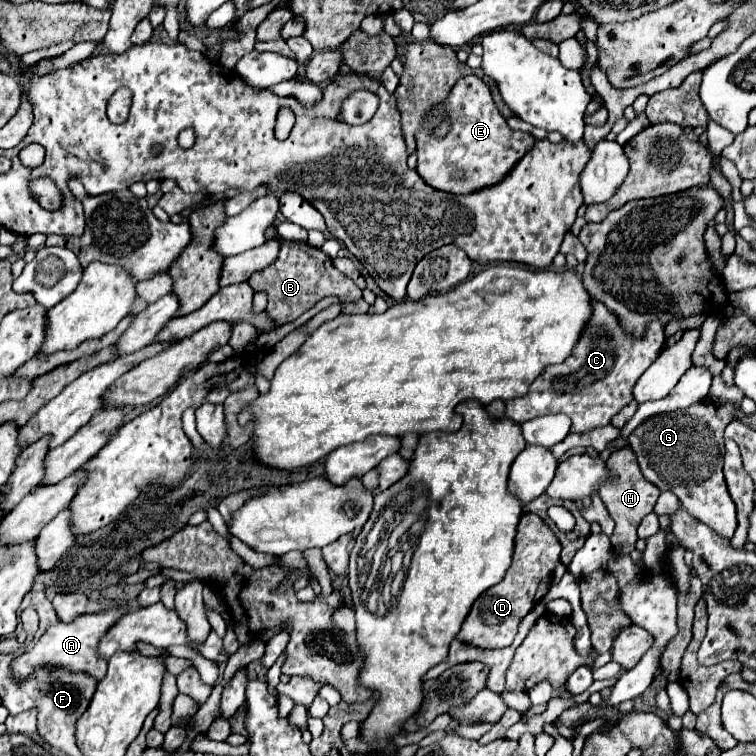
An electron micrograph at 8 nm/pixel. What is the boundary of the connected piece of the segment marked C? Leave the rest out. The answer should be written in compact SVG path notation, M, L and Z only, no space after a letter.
M593 301L593 317L573 353L561 365L551 365L545 369L545 373L533 381L525 397L509 399L506 402L506 416L516 423L523 423L549 413L565 413L573 421L573 433L589 433L605 427L611 423L613 415L633 401L633 387L637 379L661 353L665 341L667 337L661 325L649 325L649 333L645 333L643 341L633 341L629 335L621 333L617 317L613 317L613 313L609 313L601 301Z

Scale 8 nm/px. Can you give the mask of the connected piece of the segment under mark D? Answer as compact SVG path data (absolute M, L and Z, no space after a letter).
M525 513L517 527L513 563L505 579L493 585L491 589L487 589L473 603L473 609L469 617L465 619L457 639L475 647L483 647L483 649L511 645L517 635L517 627L521 619L529 613L529 609L533 609L533 605L537 605L537 601L541 601L547 595L551 587L553 569L559 563L559 555L561 555L561 543L555 537L555 533L549 529L549 525L541 517Z

